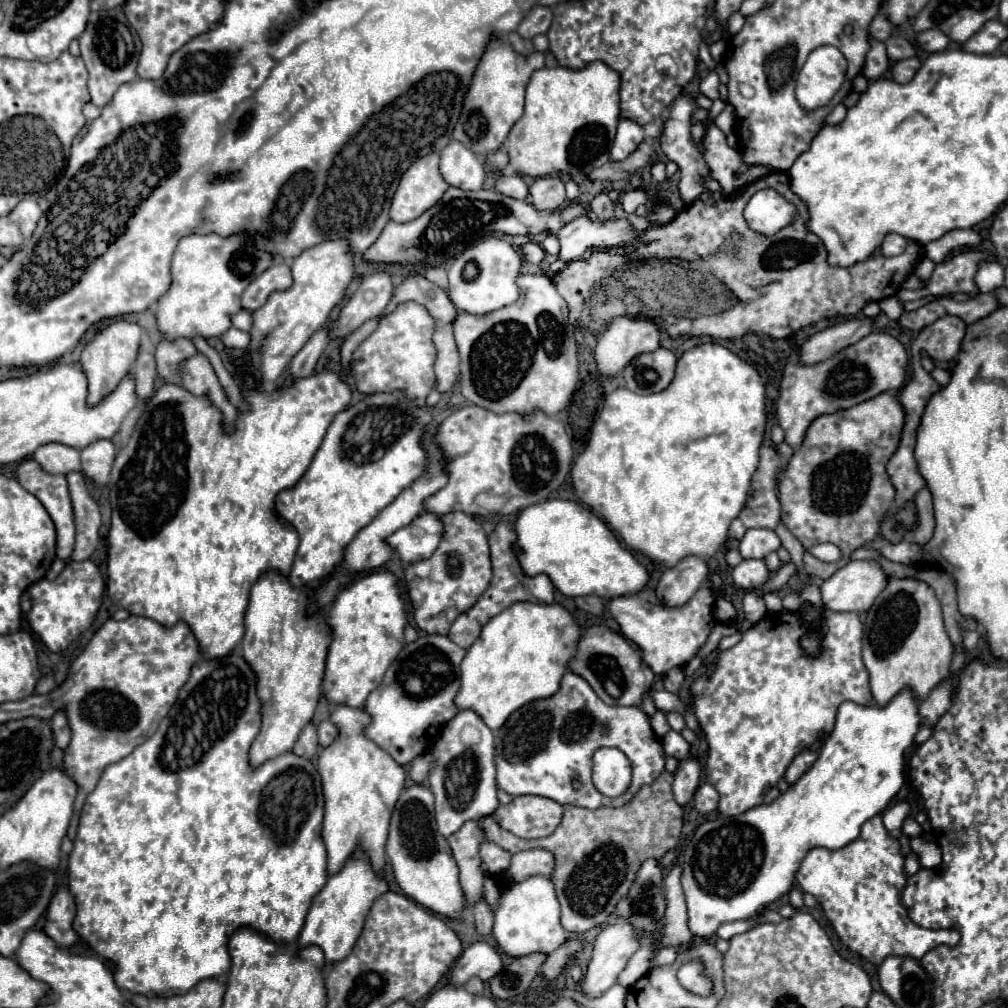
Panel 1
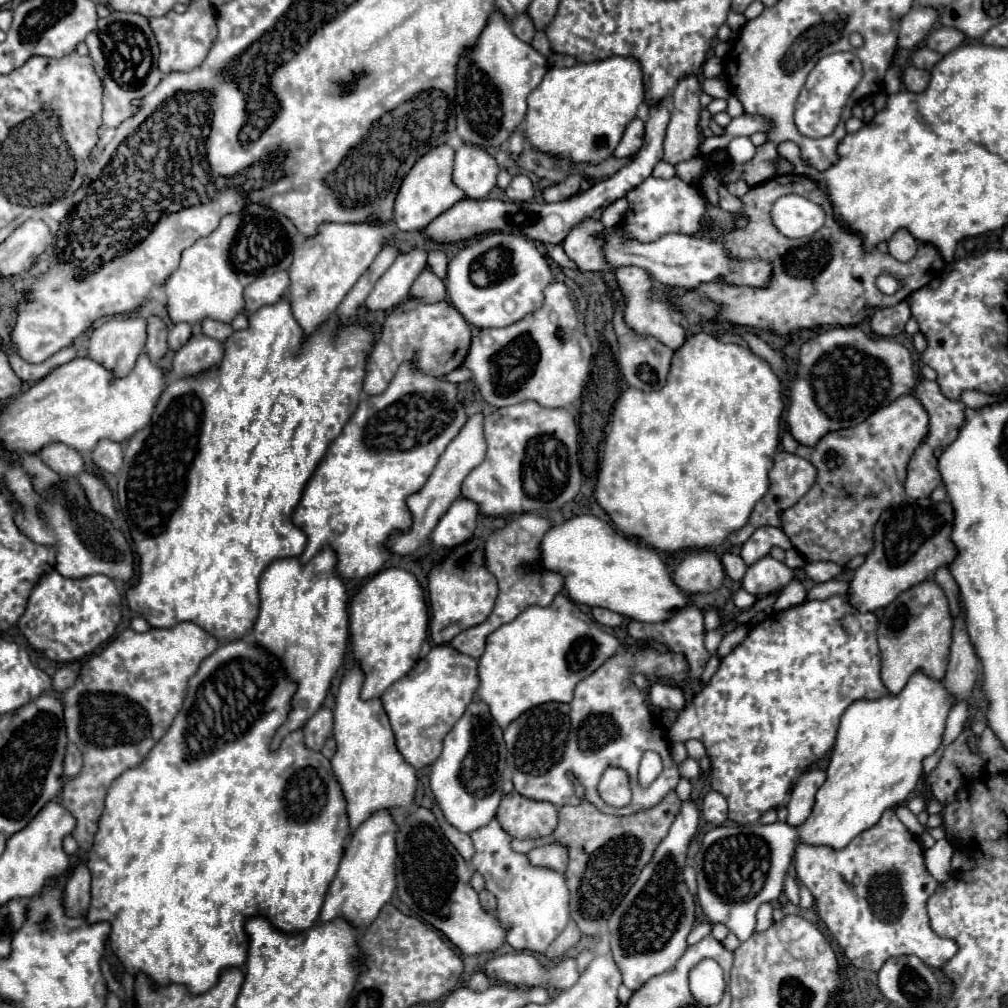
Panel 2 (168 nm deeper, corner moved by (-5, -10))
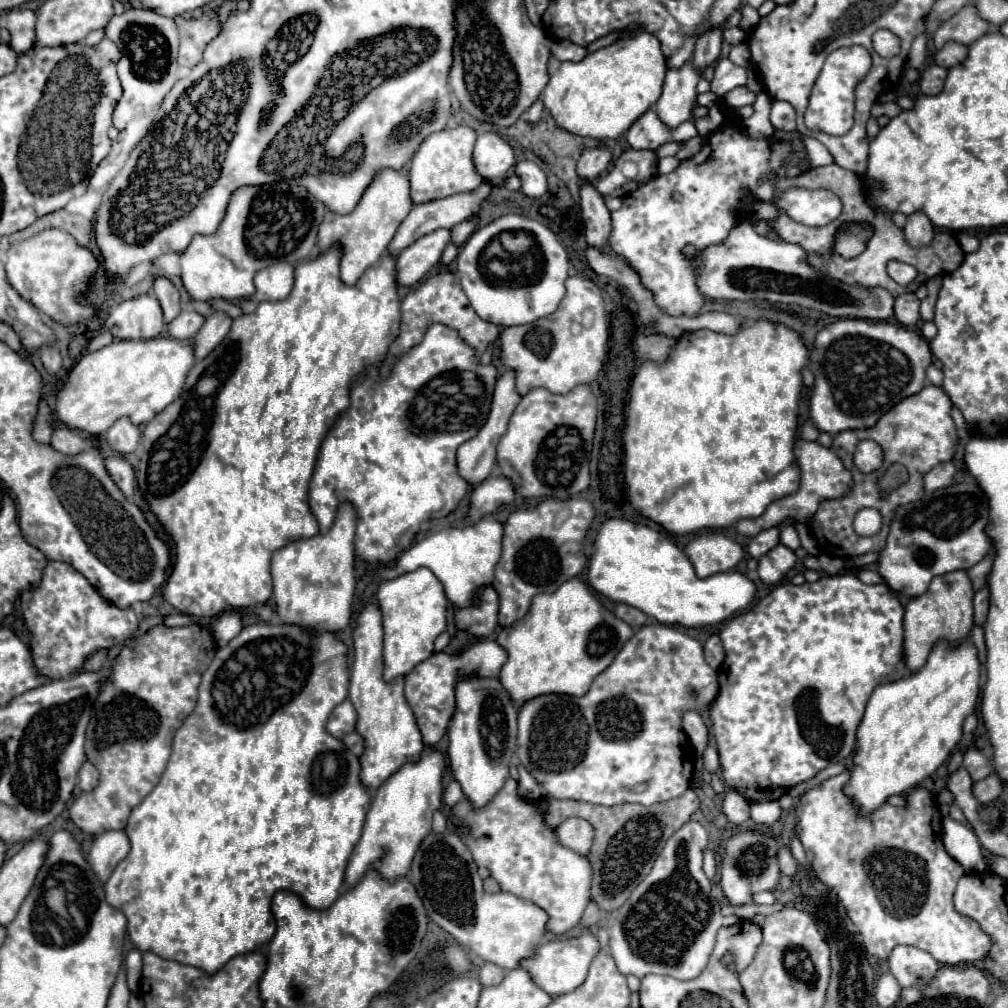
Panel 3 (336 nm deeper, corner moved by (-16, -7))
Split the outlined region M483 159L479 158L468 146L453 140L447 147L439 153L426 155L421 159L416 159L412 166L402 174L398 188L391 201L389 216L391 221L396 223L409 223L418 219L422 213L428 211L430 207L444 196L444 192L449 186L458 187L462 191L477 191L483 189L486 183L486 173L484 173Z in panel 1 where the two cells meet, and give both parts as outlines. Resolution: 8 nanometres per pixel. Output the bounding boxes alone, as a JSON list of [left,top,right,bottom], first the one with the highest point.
[[439,140,486,191],[389,153,449,223]]

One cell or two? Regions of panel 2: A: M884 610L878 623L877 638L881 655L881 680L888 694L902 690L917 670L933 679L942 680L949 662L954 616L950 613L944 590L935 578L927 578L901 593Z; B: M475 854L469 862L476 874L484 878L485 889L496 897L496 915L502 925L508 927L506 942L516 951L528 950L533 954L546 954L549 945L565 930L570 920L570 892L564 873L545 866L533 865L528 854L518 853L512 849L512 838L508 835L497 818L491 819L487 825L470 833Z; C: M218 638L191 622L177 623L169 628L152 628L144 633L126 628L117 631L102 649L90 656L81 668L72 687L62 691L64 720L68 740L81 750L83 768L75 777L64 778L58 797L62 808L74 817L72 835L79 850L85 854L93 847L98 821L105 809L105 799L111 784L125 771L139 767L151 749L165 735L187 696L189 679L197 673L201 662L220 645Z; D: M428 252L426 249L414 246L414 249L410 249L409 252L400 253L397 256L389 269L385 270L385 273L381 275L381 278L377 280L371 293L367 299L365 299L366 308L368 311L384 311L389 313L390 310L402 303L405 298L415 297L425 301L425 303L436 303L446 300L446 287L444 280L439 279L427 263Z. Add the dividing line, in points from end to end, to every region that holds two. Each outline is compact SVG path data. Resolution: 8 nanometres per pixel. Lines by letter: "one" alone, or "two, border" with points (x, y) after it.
A: one
B: one
C: one
D: two, border (427, 266), (412, 282), (409, 296)

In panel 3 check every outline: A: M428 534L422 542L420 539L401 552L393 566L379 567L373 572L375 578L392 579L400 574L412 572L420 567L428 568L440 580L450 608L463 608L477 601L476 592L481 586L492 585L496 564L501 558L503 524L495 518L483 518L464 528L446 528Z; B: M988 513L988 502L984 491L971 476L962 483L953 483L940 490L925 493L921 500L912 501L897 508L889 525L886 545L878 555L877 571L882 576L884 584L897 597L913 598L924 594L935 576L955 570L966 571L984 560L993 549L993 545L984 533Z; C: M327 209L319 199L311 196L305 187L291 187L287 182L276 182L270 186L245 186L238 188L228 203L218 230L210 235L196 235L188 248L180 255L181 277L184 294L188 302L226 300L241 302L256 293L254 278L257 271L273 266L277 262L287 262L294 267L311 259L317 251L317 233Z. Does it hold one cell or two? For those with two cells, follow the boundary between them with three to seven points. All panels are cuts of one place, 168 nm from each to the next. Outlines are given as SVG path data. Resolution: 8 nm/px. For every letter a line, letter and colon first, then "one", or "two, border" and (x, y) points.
A: one
B: one
C: one

